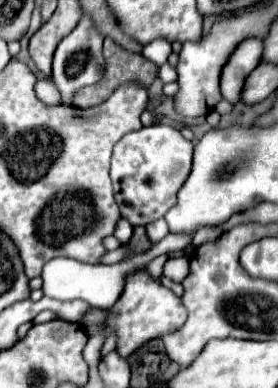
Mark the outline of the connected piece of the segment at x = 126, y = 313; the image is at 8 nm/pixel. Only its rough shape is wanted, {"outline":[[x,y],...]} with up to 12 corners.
{"outline":[[134,273],[106,325],[128,357],[182,327],[186,309],[160,281]]}

